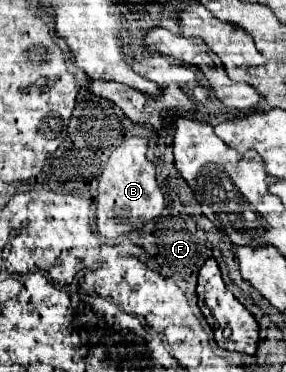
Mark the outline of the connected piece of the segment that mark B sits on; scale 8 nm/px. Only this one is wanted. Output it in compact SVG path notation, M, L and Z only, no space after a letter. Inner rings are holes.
M127 138L119 148L113 150L105 170L99 176L99 198L97 198L97 230L105 238L117 238L121 234L141 230L151 218L161 216L165 198L157 186L155 166L147 160L147 140Z

